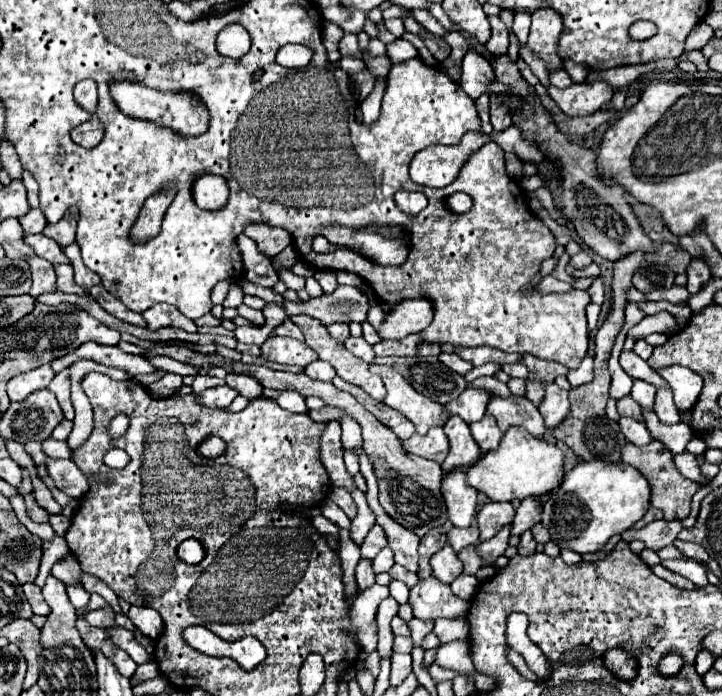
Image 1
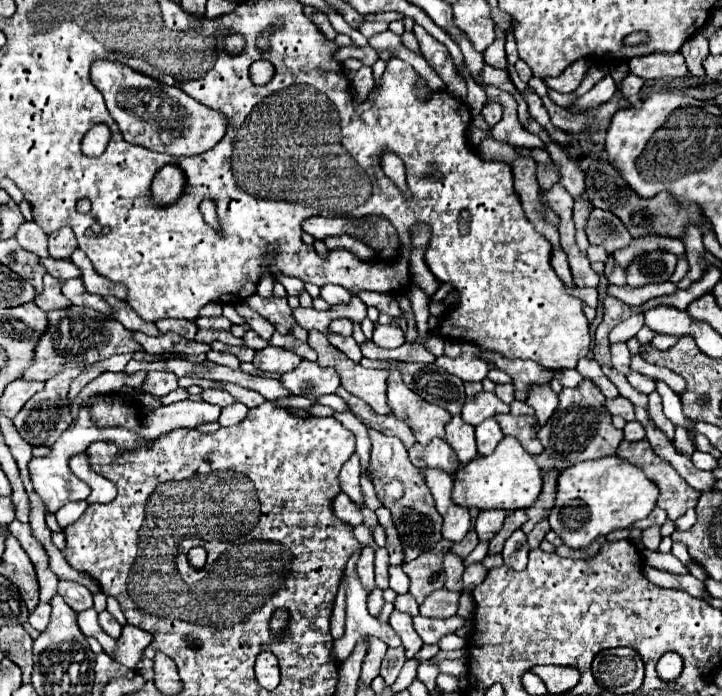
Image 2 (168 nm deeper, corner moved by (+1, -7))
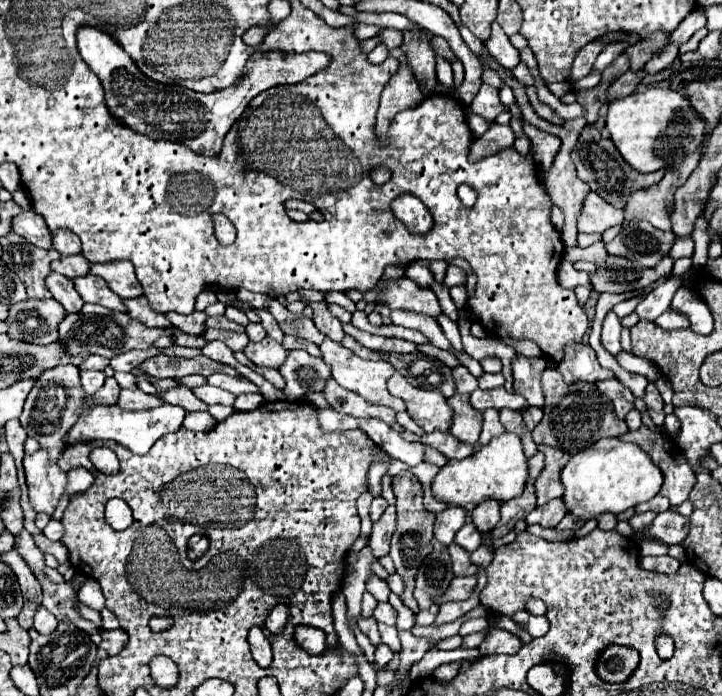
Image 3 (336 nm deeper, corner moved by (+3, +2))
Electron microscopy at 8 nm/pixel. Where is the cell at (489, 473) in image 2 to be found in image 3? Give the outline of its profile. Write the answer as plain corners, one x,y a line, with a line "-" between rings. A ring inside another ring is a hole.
505,431
497,439
491,439
489,445
475,449
475,453
469,455
467,459
447,461
447,465
443,465
437,477
433,479
433,495
449,505
459,507
475,507
493,497
497,501
509,501
523,493
527,477
529,465
523,455
521,441
517,435

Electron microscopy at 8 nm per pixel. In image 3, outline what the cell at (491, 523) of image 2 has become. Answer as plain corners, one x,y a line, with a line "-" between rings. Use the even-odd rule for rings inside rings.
483,501
473,509
473,523
481,533
489,533
499,523
499,501

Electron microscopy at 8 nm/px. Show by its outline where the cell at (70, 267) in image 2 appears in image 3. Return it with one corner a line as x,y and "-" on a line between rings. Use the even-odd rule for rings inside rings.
63,255
61,259
51,263
51,269
73,279
73,277
89,273
89,261
83,255
69,255
69,257

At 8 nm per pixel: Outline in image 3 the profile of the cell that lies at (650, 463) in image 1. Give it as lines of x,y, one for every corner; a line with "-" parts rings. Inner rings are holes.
641,425
637,431
627,431
619,439
637,443
663,471
663,487
659,493
671,501
671,507
687,501
695,485
695,471
689,467
683,451
669,437

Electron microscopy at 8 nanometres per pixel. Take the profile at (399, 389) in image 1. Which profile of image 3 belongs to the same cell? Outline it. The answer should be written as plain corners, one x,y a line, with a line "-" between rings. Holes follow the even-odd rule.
401,373
389,377
387,389
393,397
401,397
407,405
409,417
425,431
431,433
435,429
447,431
451,425
453,411
447,405
447,399
439,391
425,391
413,387

